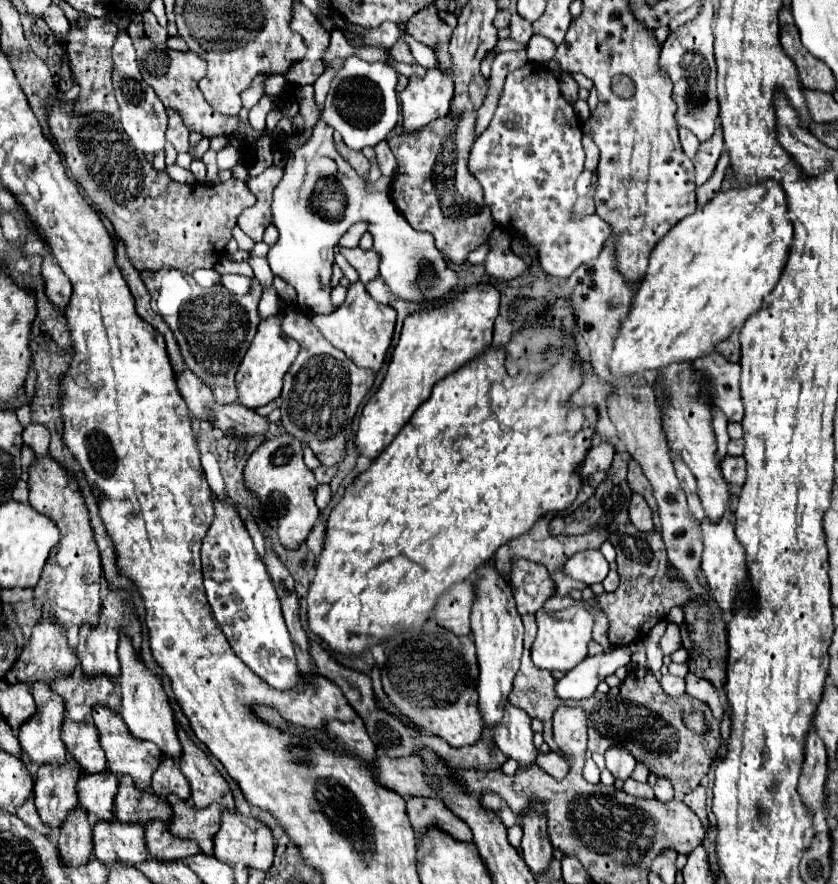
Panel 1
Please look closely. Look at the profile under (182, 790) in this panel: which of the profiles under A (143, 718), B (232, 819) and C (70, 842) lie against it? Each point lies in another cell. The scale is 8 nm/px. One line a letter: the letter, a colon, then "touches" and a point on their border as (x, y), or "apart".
A: touches (170, 758)
B: apart
C: apart

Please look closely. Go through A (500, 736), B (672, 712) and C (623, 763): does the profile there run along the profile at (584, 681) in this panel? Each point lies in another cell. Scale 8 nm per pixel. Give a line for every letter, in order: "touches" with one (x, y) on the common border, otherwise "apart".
A: apart
B: touches (579, 699)
C: apart

